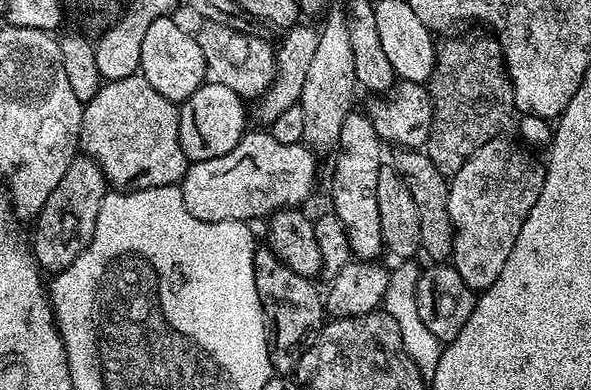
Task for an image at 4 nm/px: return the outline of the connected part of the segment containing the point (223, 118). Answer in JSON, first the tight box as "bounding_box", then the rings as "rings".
{"bounding_box":[179,81,247,163],"rings":[[[212,81],[201,84],[191,97],[187,97],[179,107],[179,145],[183,145],[183,153],[190,163],[211,161],[211,157],[223,157],[223,153],[231,153],[235,145],[247,133],[245,127],[246,100],[235,93],[235,89],[227,89],[227,85],[219,85]]]}

